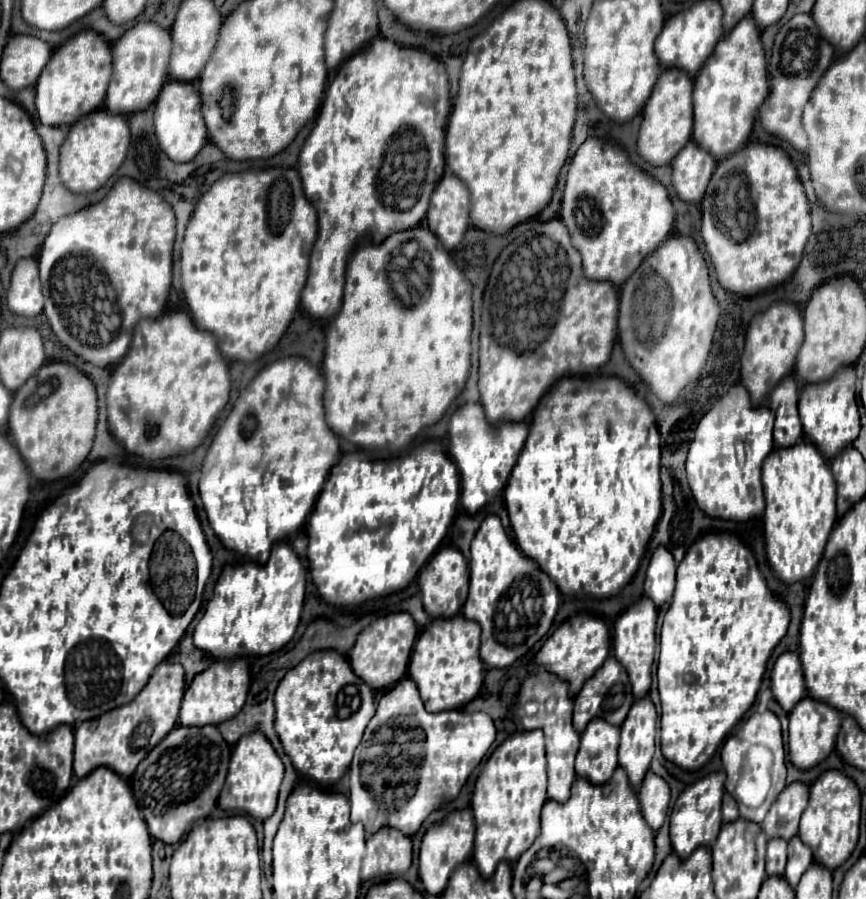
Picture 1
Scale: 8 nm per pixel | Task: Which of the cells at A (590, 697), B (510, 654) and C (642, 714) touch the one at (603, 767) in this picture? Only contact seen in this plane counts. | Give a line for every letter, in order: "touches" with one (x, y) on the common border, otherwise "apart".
A: touches (601, 718)
B: apart
C: touches (620, 733)

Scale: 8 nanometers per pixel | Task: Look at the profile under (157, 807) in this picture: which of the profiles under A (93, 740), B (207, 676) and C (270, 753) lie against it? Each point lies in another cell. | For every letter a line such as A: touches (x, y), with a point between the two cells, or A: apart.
A: touches (151, 749)
B: touches (197, 726)
C: touches (225, 777)

